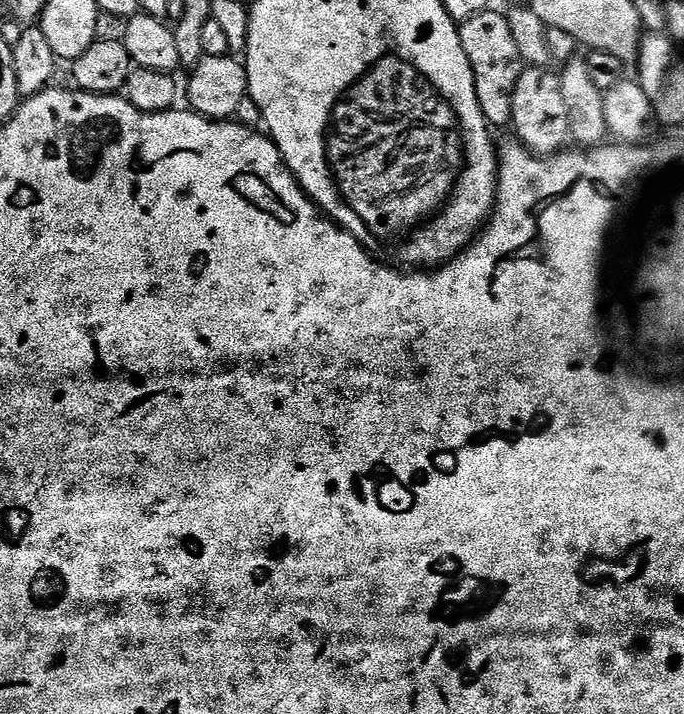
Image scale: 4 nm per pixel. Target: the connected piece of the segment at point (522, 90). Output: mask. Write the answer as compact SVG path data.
M548 66L521 67L512 91L512 122L521 145L538 156L549 156L559 151L569 139L566 104L562 102L559 75Z

